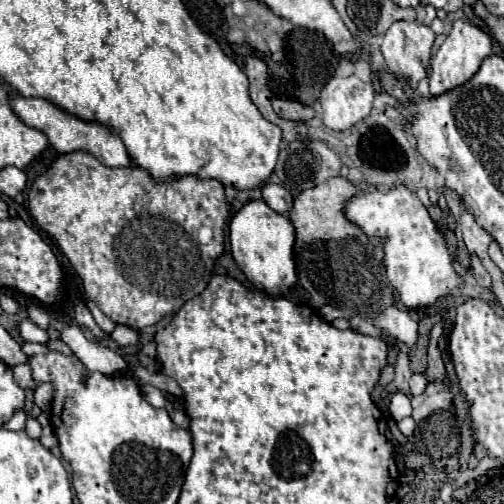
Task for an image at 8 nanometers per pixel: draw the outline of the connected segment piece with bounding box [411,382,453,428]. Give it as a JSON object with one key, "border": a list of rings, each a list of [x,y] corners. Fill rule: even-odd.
{"border":[[[429,382],[427,390],[425,390],[421,396],[413,396],[413,398],[411,398],[415,426],[421,428],[421,422],[427,420],[433,412],[449,408],[449,406],[451,406],[451,400],[453,400],[453,394],[451,394],[443,384]]]}

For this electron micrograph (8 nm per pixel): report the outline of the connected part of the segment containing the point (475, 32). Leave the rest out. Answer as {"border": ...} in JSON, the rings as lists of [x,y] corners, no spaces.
{"border":[[[457,20],[451,28],[451,32],[447,34],[447,40],[441,44],[441,48],[435,52],[433,62],[431,62],[431,78],[429,78],[429,88],[431,88],[431,96],[441,96],[461,84],[465,84],[467,80],[471,80],[481,62],[491,56],[491,38],[479,30],[477,26],[473,26],[467,20]]]}

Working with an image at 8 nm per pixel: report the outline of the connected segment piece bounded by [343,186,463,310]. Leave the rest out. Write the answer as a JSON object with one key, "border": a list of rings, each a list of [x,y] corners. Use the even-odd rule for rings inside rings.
{"border":[[[407,186],[395,188],[373,188],[349,198],[343,206],[349,222],[363,230],[369,238],[379,238],[383,244],[383,266],[387,282],[397,290],[399,302],[413,310],[425,308],[447,296],[451,290],[463,286],[463,278],[455,272],[453,254],[431,220],[427,208],[417,198],[415,190]]]}

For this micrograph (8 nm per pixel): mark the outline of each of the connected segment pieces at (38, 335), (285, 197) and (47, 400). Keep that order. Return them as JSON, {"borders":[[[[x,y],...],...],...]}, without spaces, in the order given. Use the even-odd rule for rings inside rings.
{"borders":[[[[23,318],[23,320],[19,320],[17,322],[17,330],[19,330],[19,336],[25,340],[25,342],[47,342],[47,332],[41,328],[41,326],[37,326],[31,318]]],[[[273,182],[263,184],[261,196],[267,202],[267,206],[273,208],[275,212],[279,212],[279,214],[287,214],[291,210],[293,196],[281,184],[273,184]]],[[[51,384],[41,385],[34,391],[34,402],[43,410],[49,412],[49,404],[51,404]]]]}

